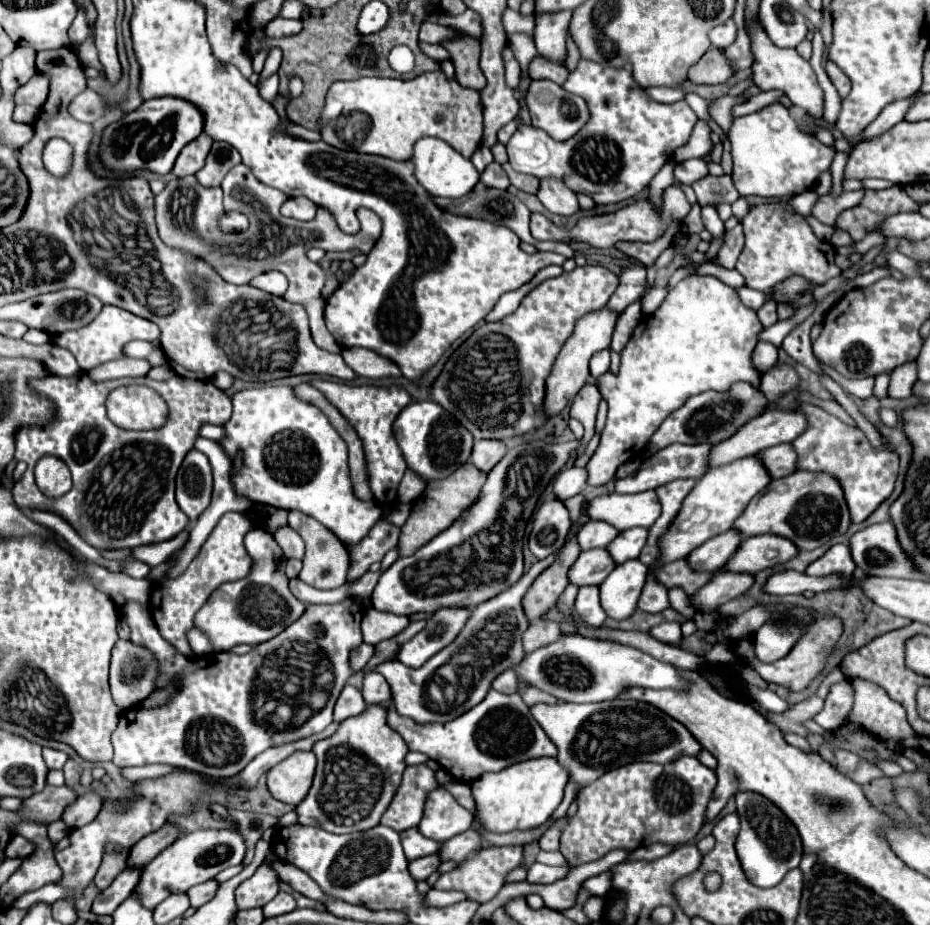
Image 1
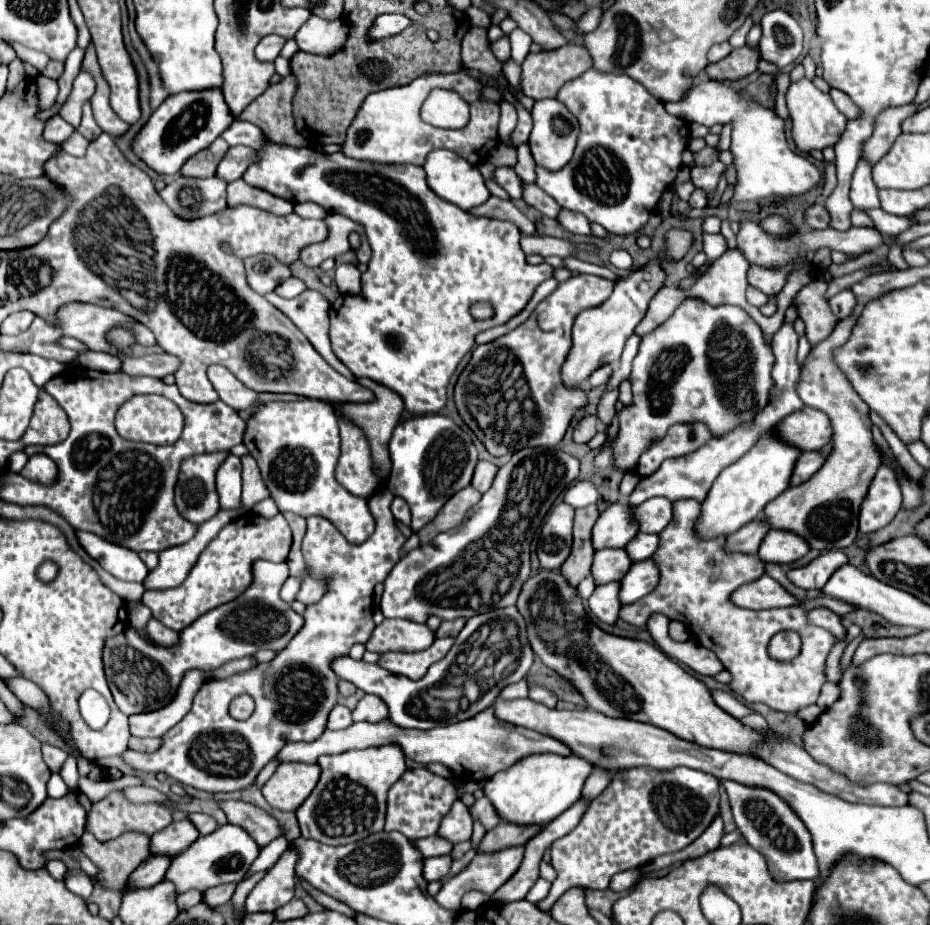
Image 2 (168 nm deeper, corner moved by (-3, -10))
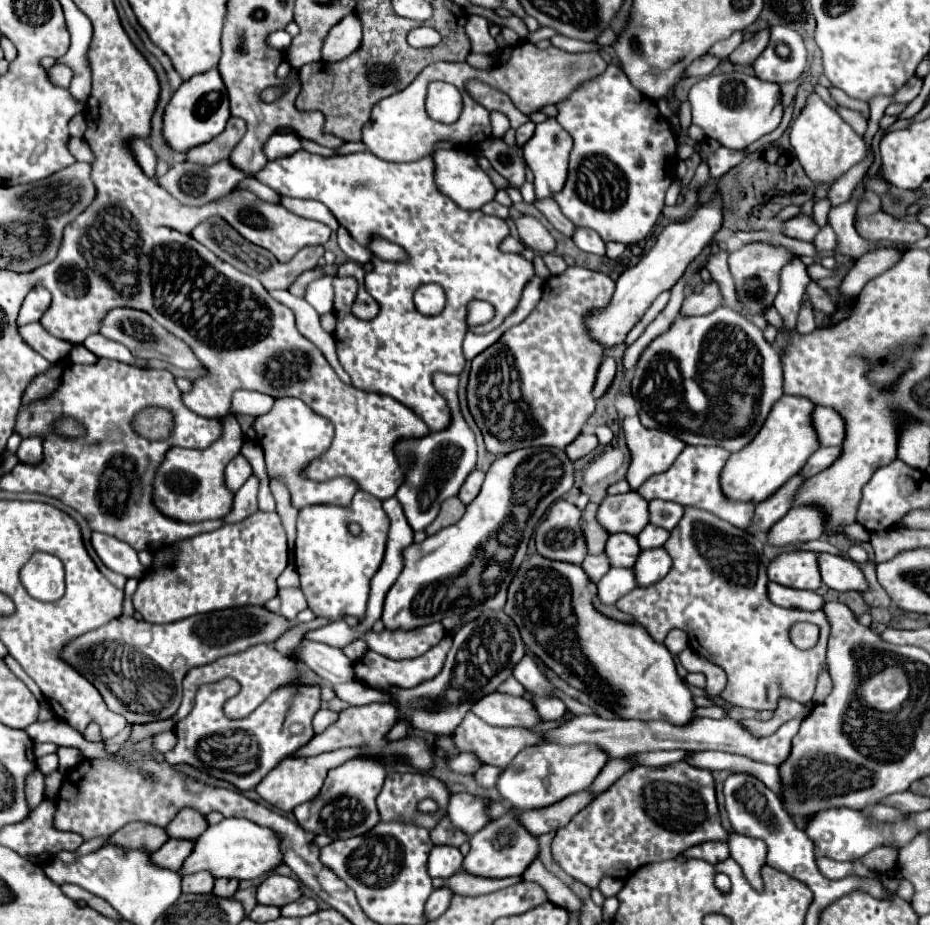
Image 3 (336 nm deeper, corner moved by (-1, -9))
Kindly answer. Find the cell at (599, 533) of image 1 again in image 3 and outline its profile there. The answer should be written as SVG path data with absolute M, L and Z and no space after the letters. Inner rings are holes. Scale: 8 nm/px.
M637 491L611 495L599 505L597 519L609 533L639 535L649 523L649 503Z

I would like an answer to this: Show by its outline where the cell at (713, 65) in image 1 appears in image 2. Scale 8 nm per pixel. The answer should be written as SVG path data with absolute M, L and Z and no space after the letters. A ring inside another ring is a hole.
M743 46L733 50L727 58L707 64L705 72L715 82L735 82L753 74L757 70L757 60L759 60L759 52L755 48Z

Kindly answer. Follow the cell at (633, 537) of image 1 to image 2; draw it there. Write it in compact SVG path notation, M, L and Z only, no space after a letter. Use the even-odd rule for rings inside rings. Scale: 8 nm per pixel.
M637 534L627 546L625 546L625 552L629 554L631 562L641 562L641 560L647 560L653 556L653 552L657 550L659 546L659 538L657 534Z

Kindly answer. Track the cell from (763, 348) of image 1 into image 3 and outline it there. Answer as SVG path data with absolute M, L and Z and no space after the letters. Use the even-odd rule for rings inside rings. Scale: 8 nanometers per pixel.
M709 283L705 285L699 293L691 293L685 297L683 307L681 307L681 315L683 317L693 317L693 315L707 315L713 309L717 309L721 305L721 293L717 283Z

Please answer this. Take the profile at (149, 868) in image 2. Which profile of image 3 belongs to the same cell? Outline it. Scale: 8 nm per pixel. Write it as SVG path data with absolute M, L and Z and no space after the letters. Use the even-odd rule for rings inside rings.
M169 839L159 851L153 853L153 859L161 867L179 871L183 867L183 861L191 855L193 847L195 847L195 841L189 841L189 839Z

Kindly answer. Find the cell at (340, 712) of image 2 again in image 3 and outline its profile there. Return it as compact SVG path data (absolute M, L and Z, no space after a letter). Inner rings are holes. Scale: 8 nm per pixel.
M319 709L319 711L315 713L315 717L313 717L313 729L315 729L315 733L325 731L335 719L337 719L337 713L333 713L333 711L329 711L329 709Z

